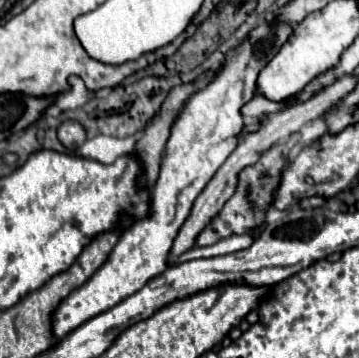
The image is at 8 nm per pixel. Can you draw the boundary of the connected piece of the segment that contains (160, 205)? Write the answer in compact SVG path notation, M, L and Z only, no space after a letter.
M263 21L249 33L249 39L245 43L231 51L217 79L189 97L185 109L171 129L171 137L167 141L161 163L161 175L149 197L149 215L135 221L121 235L107 263L97 269L97 273L85 285L81 285L65 301L61 301L53 315L53 333L57 337L73 333L77 327L115 307L125 297L139 291L149 279L161 275L167 269L173 241L187 221L195 199L237 147L237 137L243 129L241 105L255 97L257 73L279 51L279 47L289 39L291 33L293 27L289 25L269 27L269 21Z

